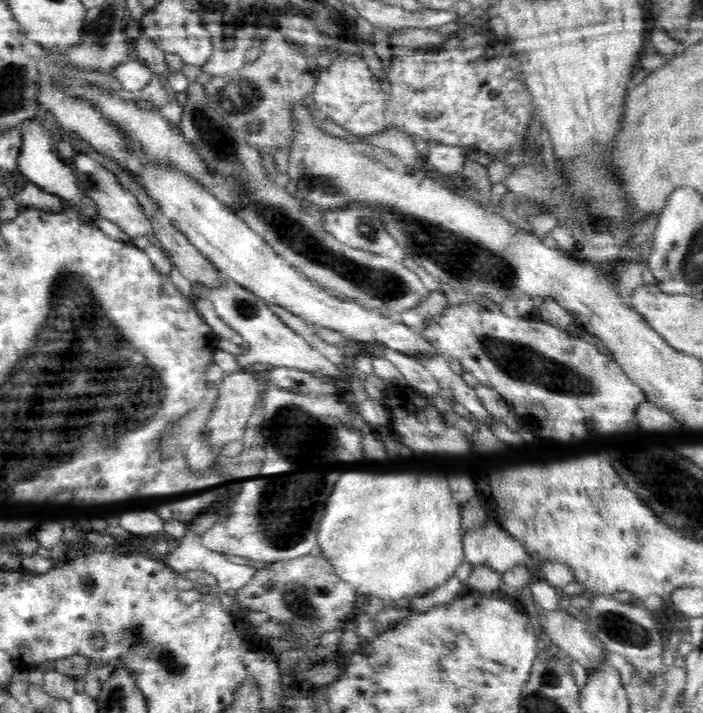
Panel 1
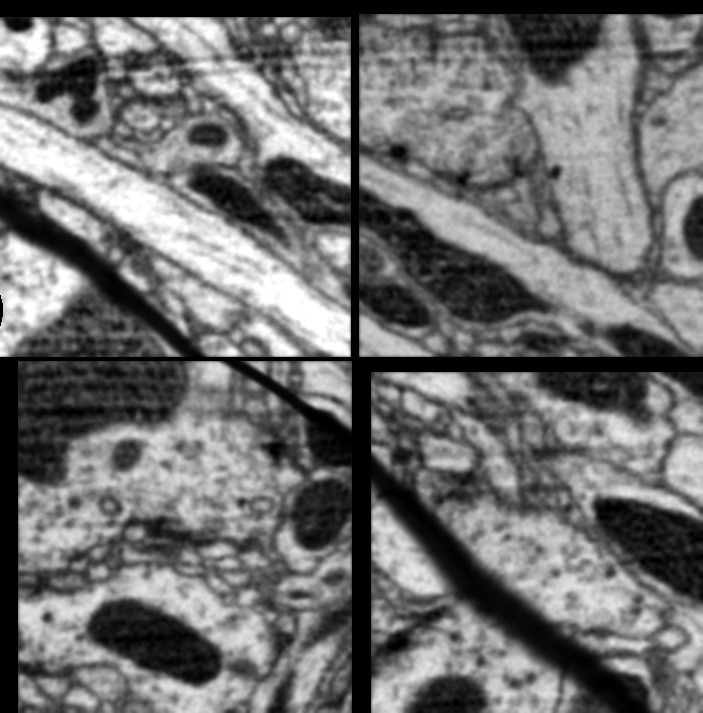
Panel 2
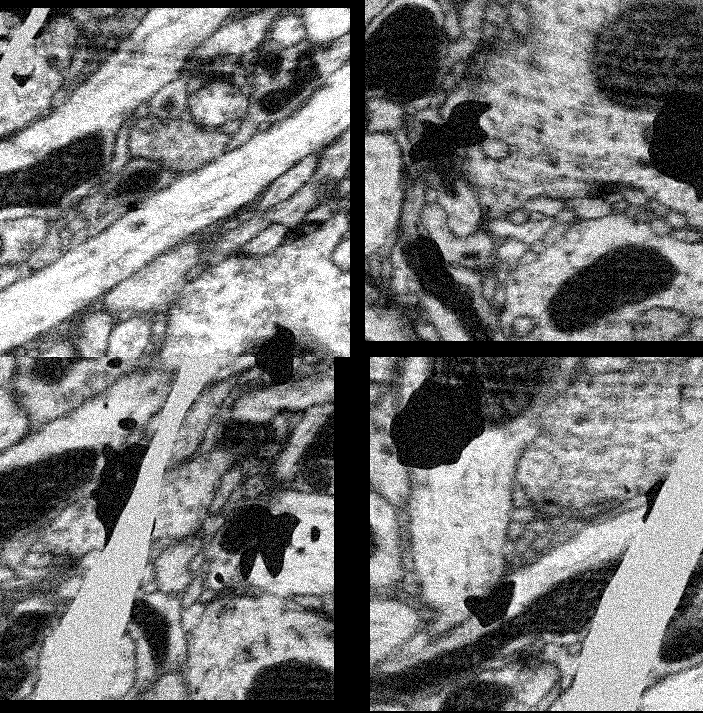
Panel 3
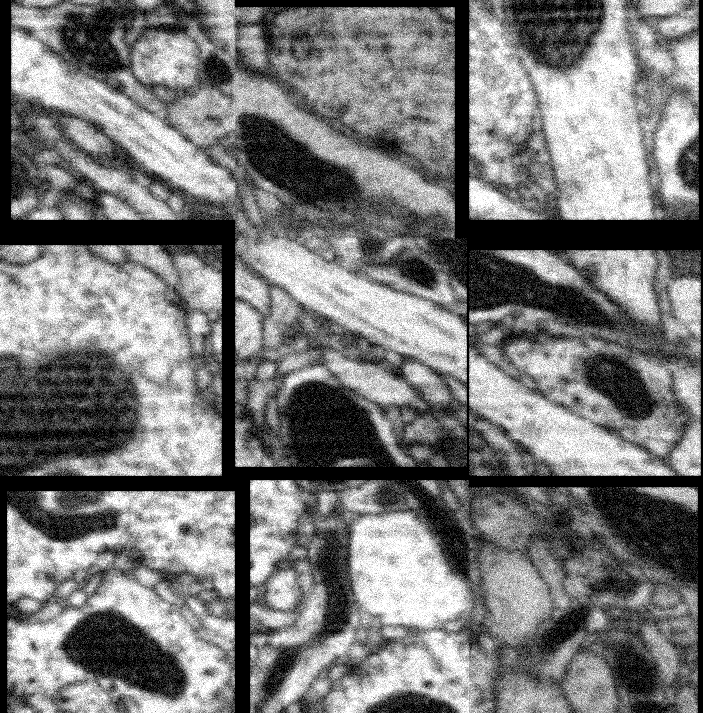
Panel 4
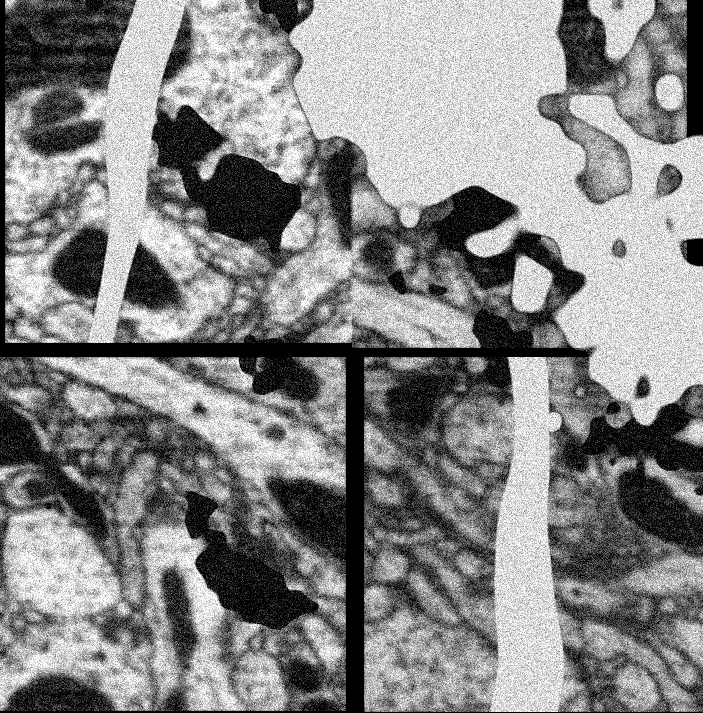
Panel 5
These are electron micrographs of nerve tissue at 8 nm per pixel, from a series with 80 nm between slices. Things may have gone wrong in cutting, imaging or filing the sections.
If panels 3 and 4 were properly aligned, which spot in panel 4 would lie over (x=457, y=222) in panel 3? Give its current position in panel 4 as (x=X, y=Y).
(x=286, y=591)

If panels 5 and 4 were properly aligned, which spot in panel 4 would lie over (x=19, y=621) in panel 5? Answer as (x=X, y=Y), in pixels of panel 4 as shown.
(x=369, y=635)

